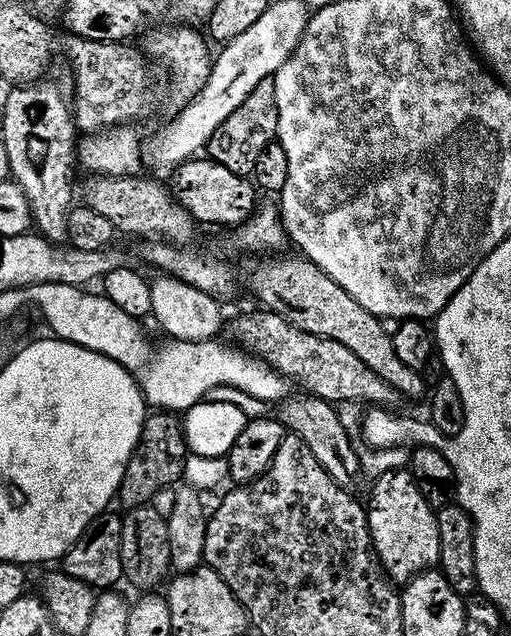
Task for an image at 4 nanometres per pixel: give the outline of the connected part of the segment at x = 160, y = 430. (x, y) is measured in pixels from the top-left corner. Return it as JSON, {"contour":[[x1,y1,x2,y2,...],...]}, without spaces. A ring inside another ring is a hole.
{"contour":[[151,411,143,423,143,434,135,444,129,463,119,484,118,500,132,507,150,503,157,491,174,486,183,476,183,468,189,454,187,440,183,438,183,426,174,412]]}

